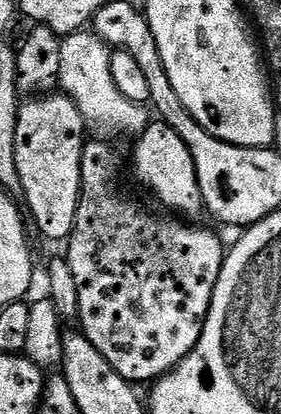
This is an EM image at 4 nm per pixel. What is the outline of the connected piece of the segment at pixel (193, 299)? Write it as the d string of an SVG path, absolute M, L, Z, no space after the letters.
M95 137L92 143L90 140L83 144L83 152L81 153L81 193L79 194L77 221L73 225L71 238L66 240L65 243L65 247L67 247L65 258L69 269L73 273L73 281L77 281L77 301L79 302L79 318L77 323L83 332L83 336L95 346L97 353L101 353L101 357L105 357L105 361L109 361L109 365L113 365L113 369L117 369L117 373L121 373L121 377L127 379L128 383L140 385L139 383L148 382L147 384L150 384L152 381L162 379L168 371L175 370L181 360L197 345L207 320L207 314L211 308L219 274L223 268L225 250L218 234L214 230L206 231L203 227L194 227L191 224L194 222L184 221L182 218L176 217L171 213L154 215L151 211L143 211L142 205L137 200L123 195L123 187L118 183L119 174L123 171L123 159L107 143L110 142Z

